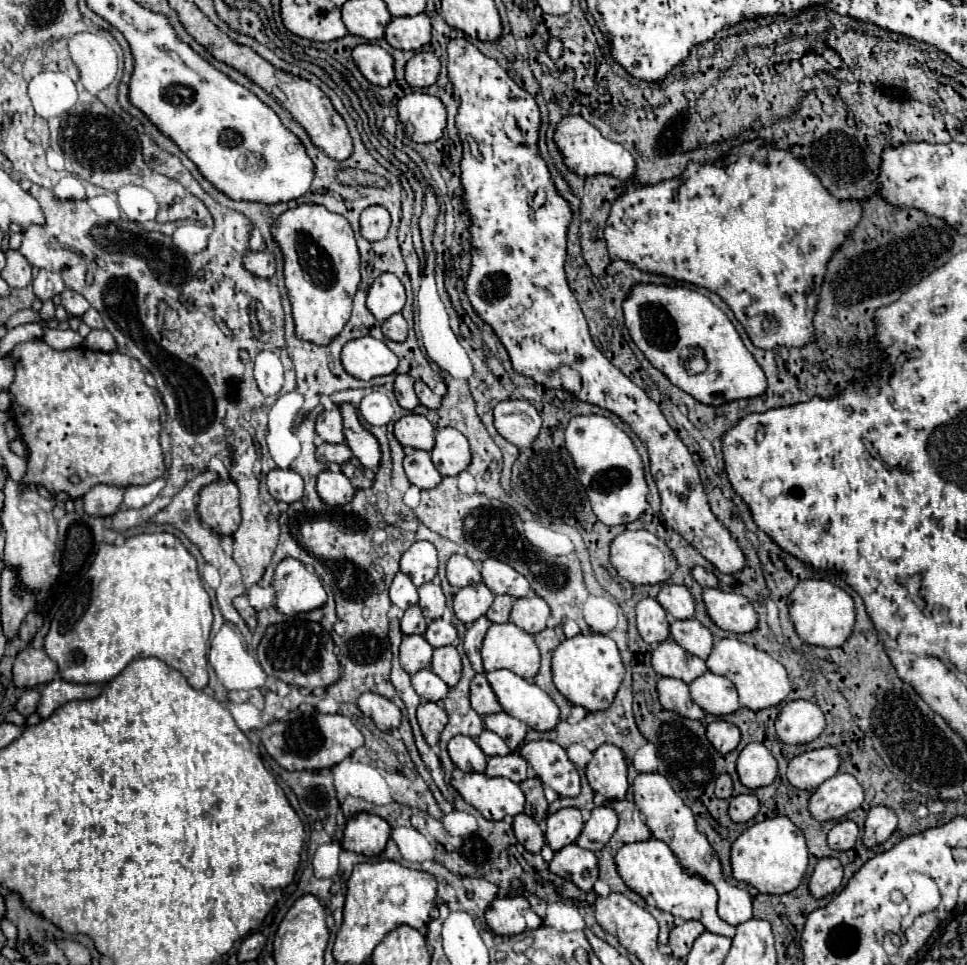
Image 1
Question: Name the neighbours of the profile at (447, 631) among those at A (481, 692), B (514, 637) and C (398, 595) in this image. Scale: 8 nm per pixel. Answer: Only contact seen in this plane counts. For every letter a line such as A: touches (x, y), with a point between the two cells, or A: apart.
A: apart
B: apart
C: apart

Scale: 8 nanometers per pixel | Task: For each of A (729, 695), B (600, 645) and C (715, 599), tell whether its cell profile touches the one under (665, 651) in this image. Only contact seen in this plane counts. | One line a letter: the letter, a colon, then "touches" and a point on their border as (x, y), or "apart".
A: touches (698, 676)
B: apart
C: apart

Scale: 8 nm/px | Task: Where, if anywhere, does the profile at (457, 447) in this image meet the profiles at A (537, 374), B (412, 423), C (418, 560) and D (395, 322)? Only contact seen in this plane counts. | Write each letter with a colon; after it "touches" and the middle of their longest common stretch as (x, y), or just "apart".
A: apart
B: touches (434, 441)
C: apart
D: apart

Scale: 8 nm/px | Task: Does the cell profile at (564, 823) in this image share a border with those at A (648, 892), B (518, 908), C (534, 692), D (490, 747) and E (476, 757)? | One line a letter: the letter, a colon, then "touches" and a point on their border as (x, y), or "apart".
A: apart
B: apart
C: apart
D: apart
E: apart

